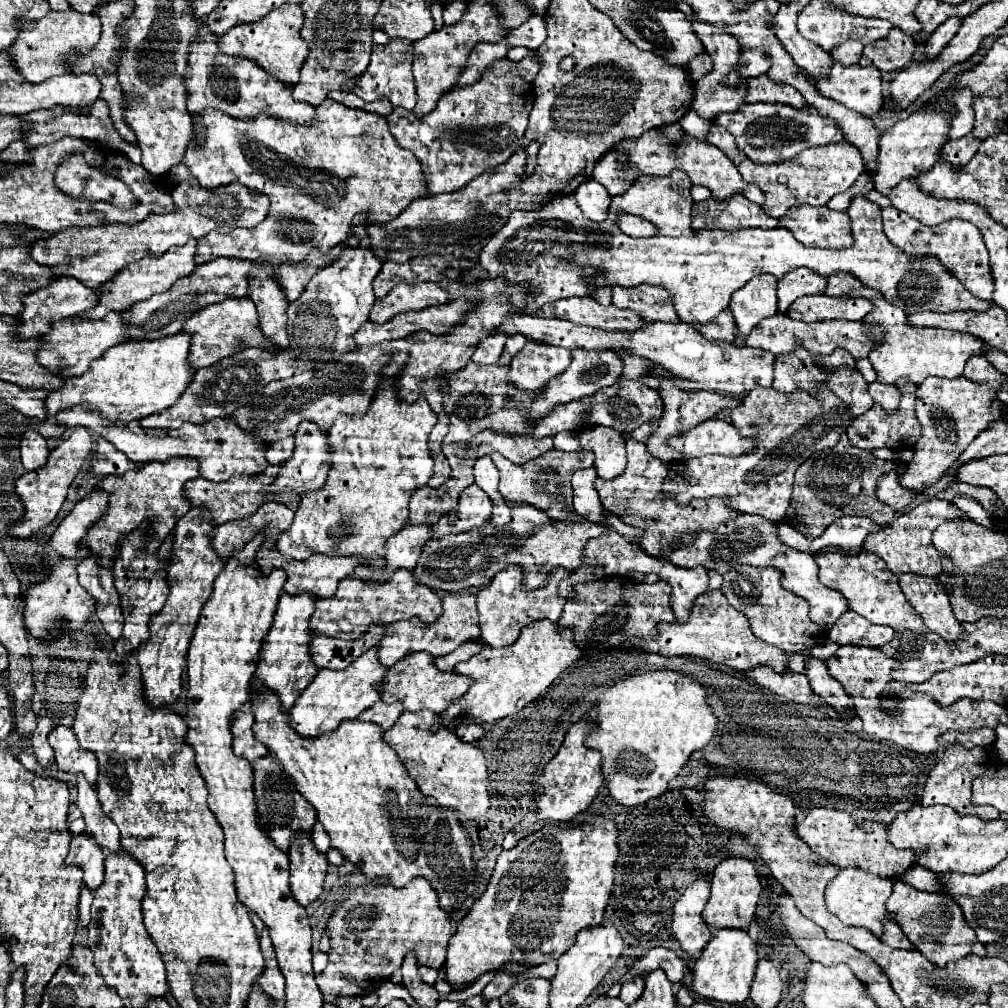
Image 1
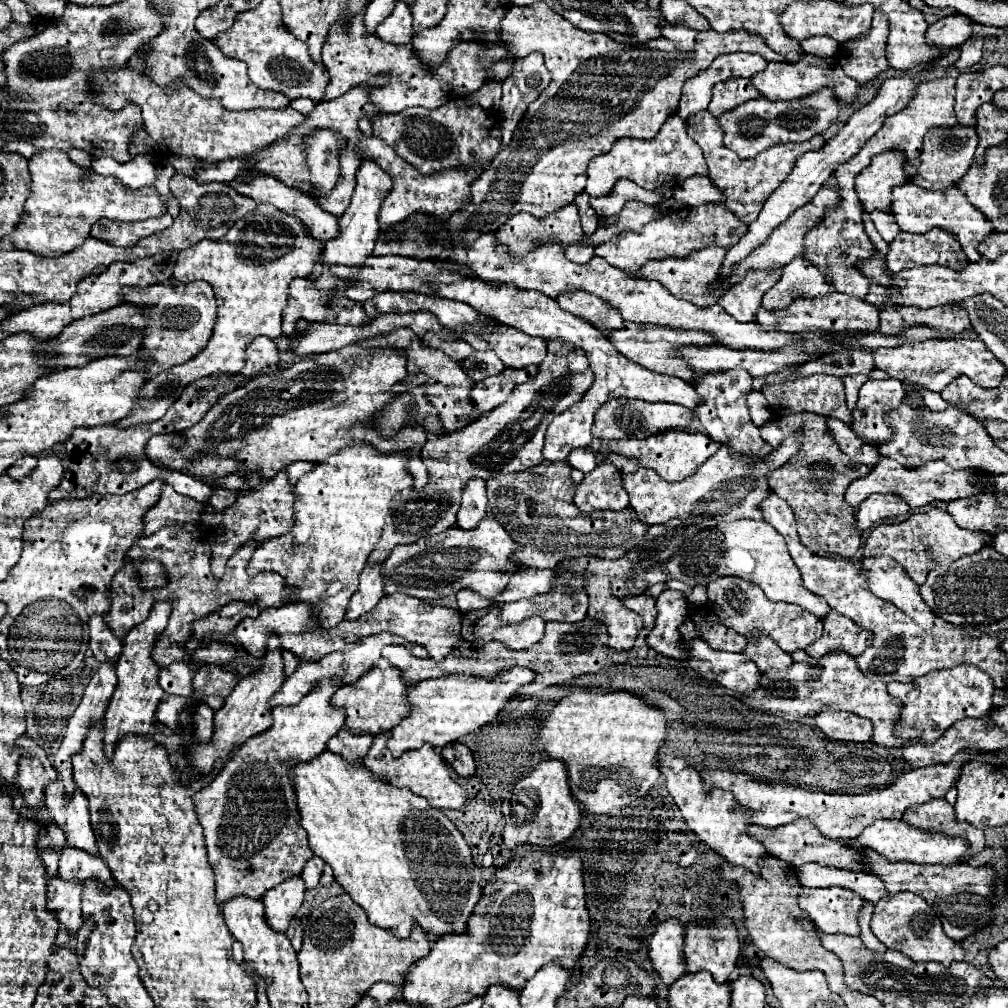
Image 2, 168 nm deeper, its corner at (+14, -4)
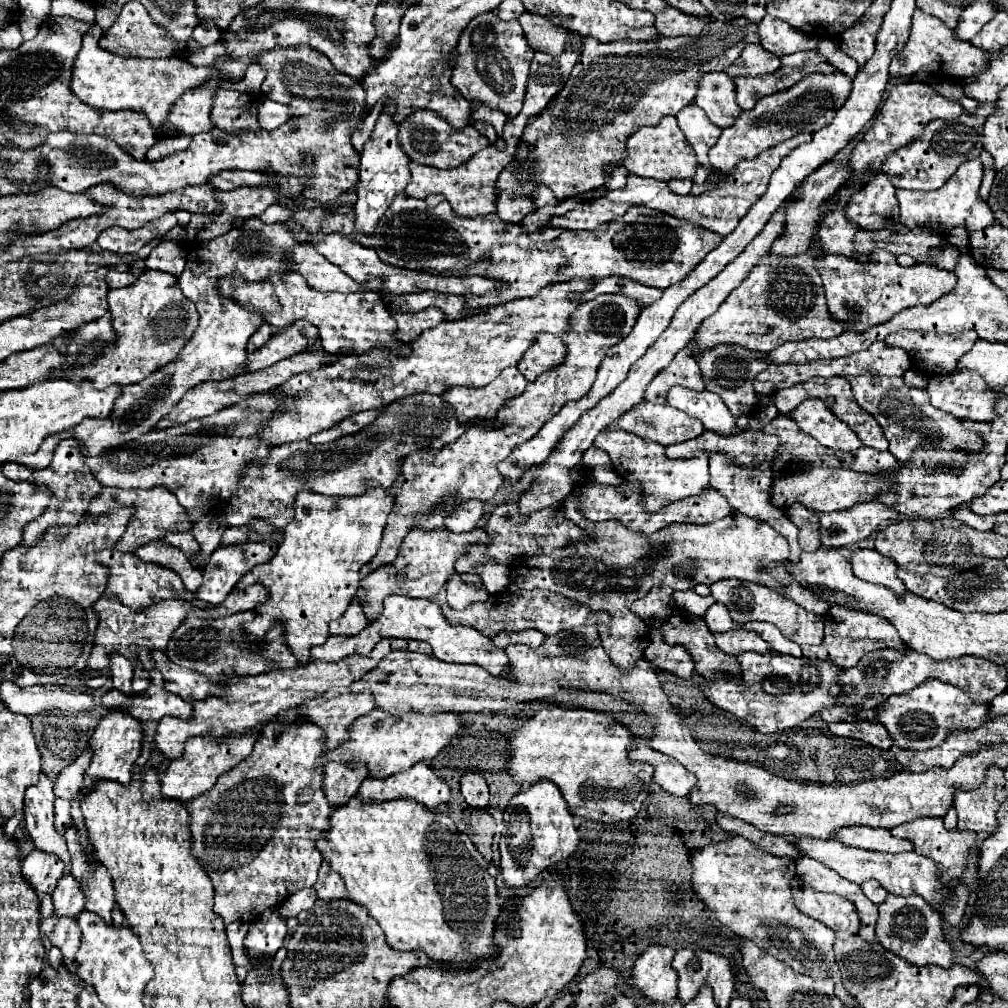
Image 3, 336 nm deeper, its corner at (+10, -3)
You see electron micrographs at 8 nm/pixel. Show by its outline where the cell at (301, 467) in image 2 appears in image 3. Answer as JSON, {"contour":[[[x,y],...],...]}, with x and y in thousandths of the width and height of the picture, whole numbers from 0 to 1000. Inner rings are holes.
{"contour":[[[405,392],[397,394],[377,408],[373,420],[361,428],[353,428],[341,436],[310,441],[308,438],[286,439],[270,443],[266,455],[258,463],[242,471],[234,495],[228,495],[220,509],[226,515],[228,523],[244,521],[248,515],[262,515],[274,525],[282,525],[292,513],[292,495],[298,487],[315,487],[319,491],[333,493],[353,493],[359,491],[365,483],[365,477],[377,479],[377,483],[387,485],[397,471],[397,459],[405,449],[415,445],[437,447],[437,443],[452,438],[472,416],[456,422],[450,410],[440,400],[438,392]]]}

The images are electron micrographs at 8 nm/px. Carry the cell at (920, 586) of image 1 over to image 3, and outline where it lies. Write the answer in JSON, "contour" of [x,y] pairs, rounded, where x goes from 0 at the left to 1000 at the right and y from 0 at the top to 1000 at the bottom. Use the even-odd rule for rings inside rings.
{"contour":[[[849,545],[843,559],[845,559],[845,566],[851,574],[867,578],[867,580],[881,582],[889,590],[899,588],[897,578],[889,572],[891,561],[885,559],[885,555],[881,555],[881,553],[875,553],[871,547],[867,547],[867,545]]]}

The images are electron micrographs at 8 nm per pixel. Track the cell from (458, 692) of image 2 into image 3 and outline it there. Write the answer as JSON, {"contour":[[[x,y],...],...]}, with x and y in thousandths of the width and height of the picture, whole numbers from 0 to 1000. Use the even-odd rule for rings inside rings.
{"contour":[[[369,703],[365,709],[353,713],[347,721],[347,733],[337,737],[331,745],[321,747],[321,757],[337,755],[347,761],[361,759],[365,765],[365,771],[387,771],[395,765],[407,763],[415,755],[431,753],[437,743],[440,743],[452,725],[456,723],[456,715],[452,707],[431,707],[431,709],[419,709],[419,707],[399,707],[399,709],[387,709],[377,703]]]}

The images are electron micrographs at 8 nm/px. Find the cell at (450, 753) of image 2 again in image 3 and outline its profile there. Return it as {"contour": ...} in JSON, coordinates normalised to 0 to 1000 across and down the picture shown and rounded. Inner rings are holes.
{"contour":[[[464,765],[456,775],[456,785],[466,801],[480,803],[484,799],[484,779],[476,767]]]}

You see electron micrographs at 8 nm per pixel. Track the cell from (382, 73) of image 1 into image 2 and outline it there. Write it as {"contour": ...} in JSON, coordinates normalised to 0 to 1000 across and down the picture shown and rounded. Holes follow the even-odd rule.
{"contour":[[[353,16],[347,28],[337,28],[337,24],[329,26],[319,50],[319,62],[327,73],[327,81],[321,91],[321,97],[331,99],[335,95],[341,95],[347,87],[361,83],[369,75],[381,75],[383,83],[369,85],[365,91],[367,101],[377,111],[393,113],[407,105],[421,105],[421,107],[431,109],[442,103],[444,99],[458,97],[476,89],[476,85],[482,79],[484,65],[504,58],[504,50],[500,46],[482,48],[472,42],[460,42],[460,44],[454,44],[454,48],[446,50],[438,65],[425,69],[417,63],[417,60],[413,60],[409,52],[411,52],[409,44],[399,44],[399,46],[387,44],[387,42],[377,40],[373,34],[365,34],[359,24],[359,16]]]}

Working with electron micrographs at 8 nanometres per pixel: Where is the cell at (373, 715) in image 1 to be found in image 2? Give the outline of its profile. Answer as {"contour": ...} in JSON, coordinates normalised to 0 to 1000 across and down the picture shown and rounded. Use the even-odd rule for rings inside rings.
{"contour":[[[337,722],[337,726],[325,736],[325,744],[327,746],[335,746],[339,748],[343,754],[351,756],[351,754],[359,754],[365,746],[369,738],[369,728],[359,726],[359,728],[351,728],[347,722]]]}

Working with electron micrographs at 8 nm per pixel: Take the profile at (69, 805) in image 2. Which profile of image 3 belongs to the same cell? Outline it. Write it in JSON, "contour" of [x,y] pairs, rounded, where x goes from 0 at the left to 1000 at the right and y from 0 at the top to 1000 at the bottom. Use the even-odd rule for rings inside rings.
{"contour":[[[71,820],[65,824],[65,834],[71,850],[71,868],[79,876],[79,880],[83,880],[83,902],[99,908],[105,916],[109,916],[109,906],[113,902],[113,882],[111,872],[105,866],[105,860],[101,860],[97,854],[87,854],[85,846],[77,836],[77,828],[75,824],[71,824]]]}

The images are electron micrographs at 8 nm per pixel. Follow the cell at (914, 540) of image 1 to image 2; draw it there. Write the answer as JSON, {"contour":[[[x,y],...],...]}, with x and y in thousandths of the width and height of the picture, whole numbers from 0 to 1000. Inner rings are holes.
{"contour":[[[925,502],[917,508],[905,510],[901,516],[897,516],[893,520],[873,520],[873,522],[869,522],[863,528],[855,546],[857,546],[857,552],[885,552],[909,579],[917,579],[919,569],[923,565],[923,554],[919,554],[919,548],[917,548],[919,542],[923,542],[927,546],[927,554],[933,560],[942,560],[956,550],[970,548],[976,542],[976,538],[970,530],[952,524],[944,516],[944,512],[940,512],[940,506]]]}

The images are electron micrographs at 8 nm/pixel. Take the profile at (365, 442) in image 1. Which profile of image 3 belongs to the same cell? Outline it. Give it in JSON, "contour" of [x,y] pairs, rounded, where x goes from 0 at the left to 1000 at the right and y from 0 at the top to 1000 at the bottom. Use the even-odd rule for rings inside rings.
{"contour":[[[373,479],[365,481],[369,485],[365,485],[365,489],[357,493],[325,493],[325,491],[321,493],[308,487],[300,487],[294,491],[294,501],[292,501],[294,511],[288,517],[288,521],[282,525],[282,537],[278,539],[274,551],[266,559],[260,559],[258,563],[242,570],[238,578],[234,578],[236,586],[242,586],[246,580],[252,578],[262,580],[266,586],[266,594],[252,604],[256,612],[242,620],[242,632],[246,638],[260,640],[266,624],[272,618],[280,618],[286,644],[296,654],[296,658],[302,660],[308,654],[308,644],[319,640],[325,634],[325,618],[335,614],[345,604],[347,594],[357,582],[357,570],[355,570],[357,563],[373,551],[383,521],[383,513],[389,507],[389,493],[383,489],[383,485],[379,485]]]}

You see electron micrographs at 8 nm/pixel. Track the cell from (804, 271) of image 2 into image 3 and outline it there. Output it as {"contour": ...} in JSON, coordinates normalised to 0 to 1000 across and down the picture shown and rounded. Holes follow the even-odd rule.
{"contour":[[[869,247],[863,253],[861,263],[853,263],[847,257],[835,253],[819,253],[817,257],[810,257],[812,271],[817,279],[821,309],[831,318],[837,320],[837,328],[857,330],[867,322],[881,320],[887,311],[907,305],[907,303],[923,303],[948,283],[948,273],[944,269],[937,269],[925,263],[907,263],[893,265],[889,255],[883,249]]]}

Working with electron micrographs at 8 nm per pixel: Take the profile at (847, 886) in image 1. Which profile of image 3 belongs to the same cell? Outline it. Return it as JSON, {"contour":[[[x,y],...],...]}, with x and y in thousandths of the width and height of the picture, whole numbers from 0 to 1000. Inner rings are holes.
{"contour":[[[788,872],[784,876],[784,882],[788,888],[790,900],[798,908],[808,910],[810,914],[823,920],[831,932],[841,932],[851,926],[851,920],[853,920],[851,906],[849,906],[849,900],[841,892],[829,886],[808,884],[794,872]]]}

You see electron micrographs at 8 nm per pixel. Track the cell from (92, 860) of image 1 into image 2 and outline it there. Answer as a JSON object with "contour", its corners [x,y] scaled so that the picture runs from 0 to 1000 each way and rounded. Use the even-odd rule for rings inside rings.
{"contour":[[[58,867],[48,873],[48,901],[56,903],[60,917],[71,925],[81,919],[81,883],[81,877],[60,873]]]}

